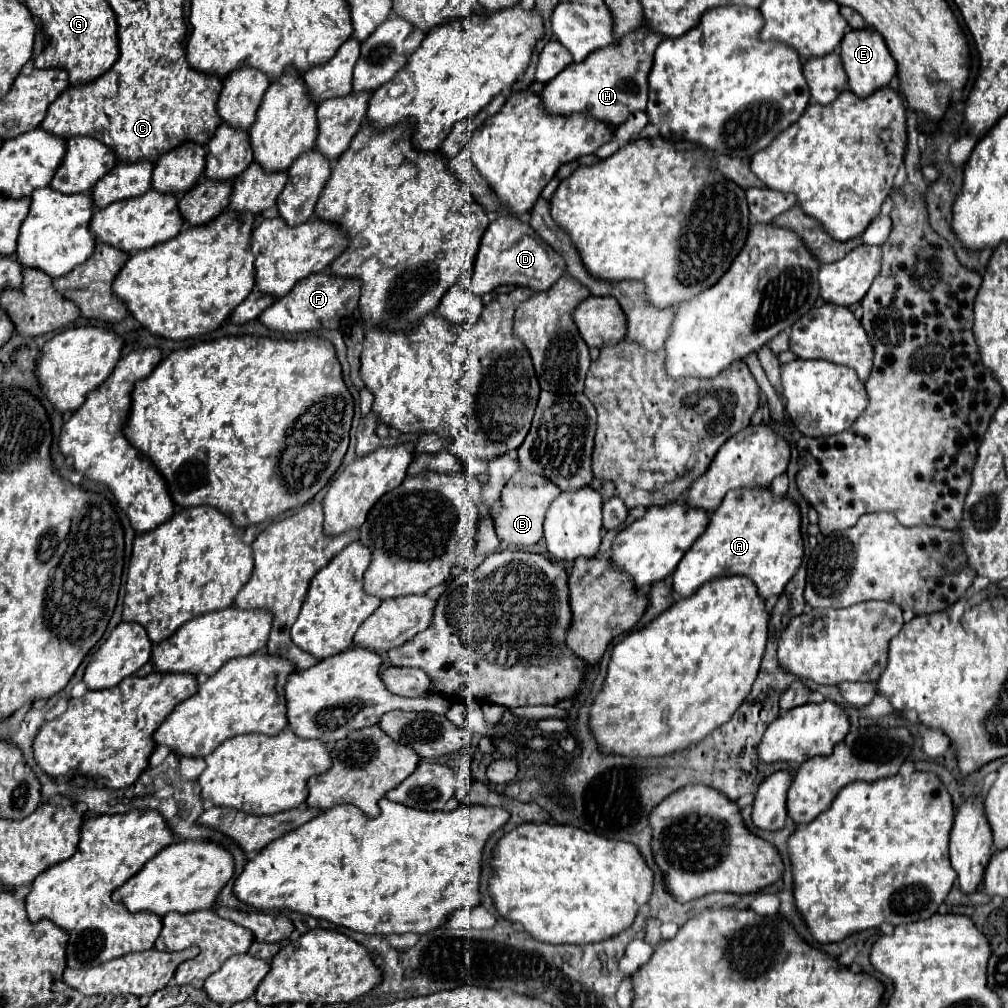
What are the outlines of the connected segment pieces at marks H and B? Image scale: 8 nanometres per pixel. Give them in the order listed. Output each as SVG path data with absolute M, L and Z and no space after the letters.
M645 27L627 35L617 45L593 51L585 61L567 65L539 93L539 107L549 115L589 113L595 119L619 127L633 111L643 111L647 105L647 75L653 65L653 53L663 37L649 33Z
M517 471L505 485L501 493L501 511L493 519L497 537L511 547L531 547L543 537L543 519L551 501L559 497L559 487L539 475L527 475Z

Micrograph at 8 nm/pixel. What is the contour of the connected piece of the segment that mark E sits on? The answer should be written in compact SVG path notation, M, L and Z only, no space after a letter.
M865 27L863 31L847 31L841 43L841 61L847 73L847 85L849 91L853 91L857 97L869 97L871 93L875 93L877 89L883 89L889 85L889 81L897 75L897 65L895 59L891 57L883 37L871 29Z

